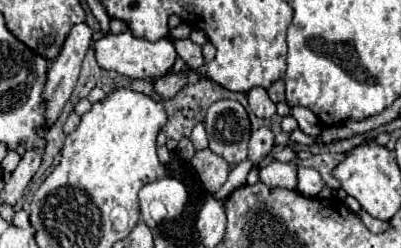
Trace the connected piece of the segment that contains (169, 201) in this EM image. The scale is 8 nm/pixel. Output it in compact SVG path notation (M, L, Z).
M166 176L166 178L160 178L160 180L154 180L154 182L146 184L140 190L138 198L140 198L140 212L142 212L144 224L148 228L154 228L156 220L150 216L150 204L154 200L160 200L166 206L166 218L176 218L184 210L188 192L186 192L186 188L180 180L176 180L172 176Z

